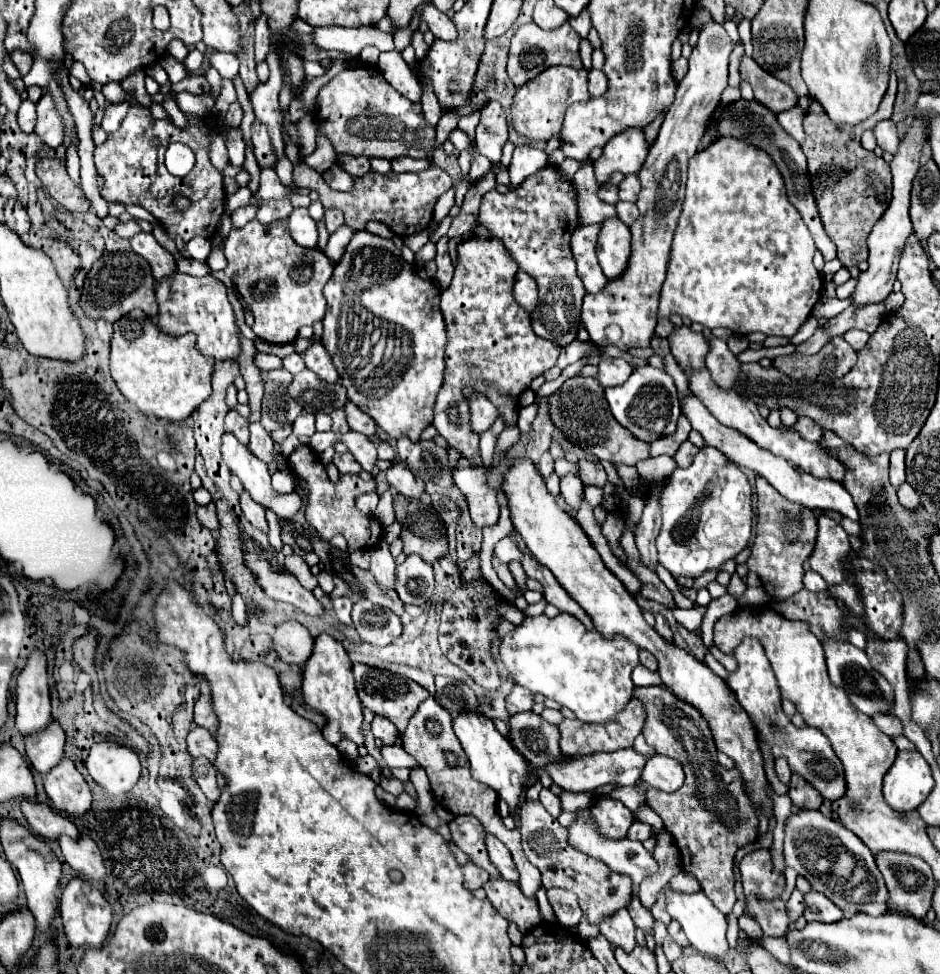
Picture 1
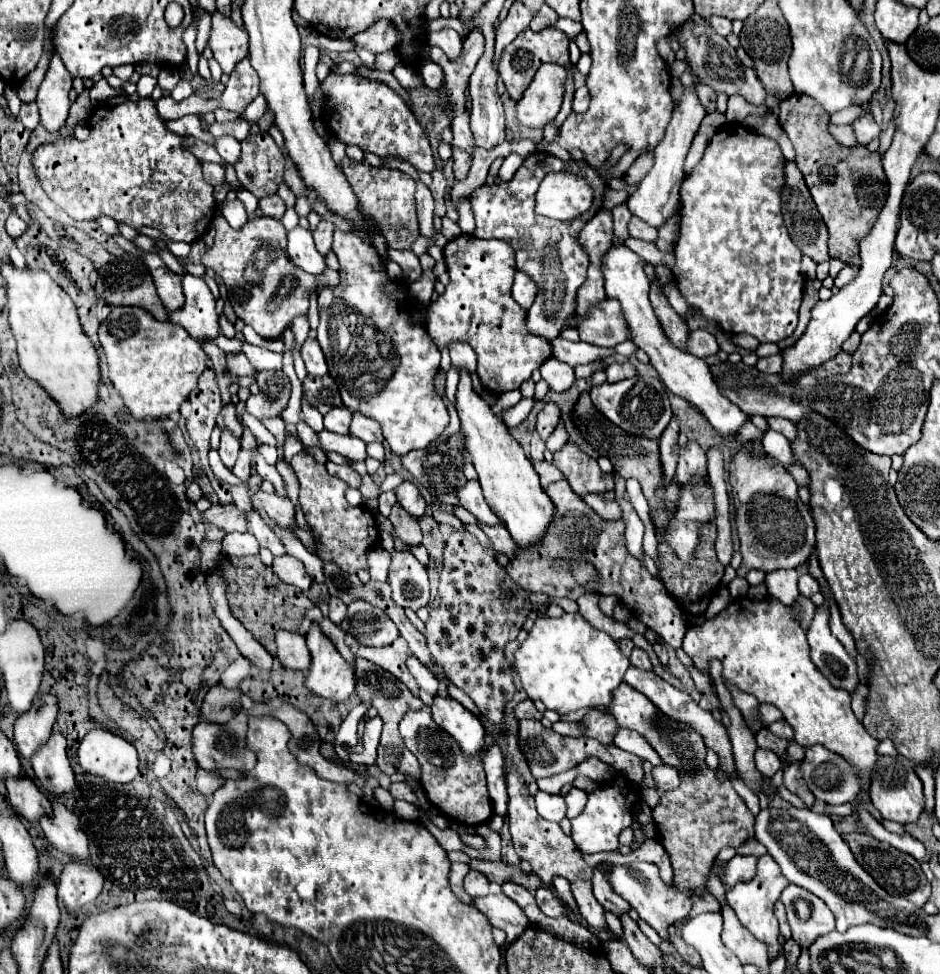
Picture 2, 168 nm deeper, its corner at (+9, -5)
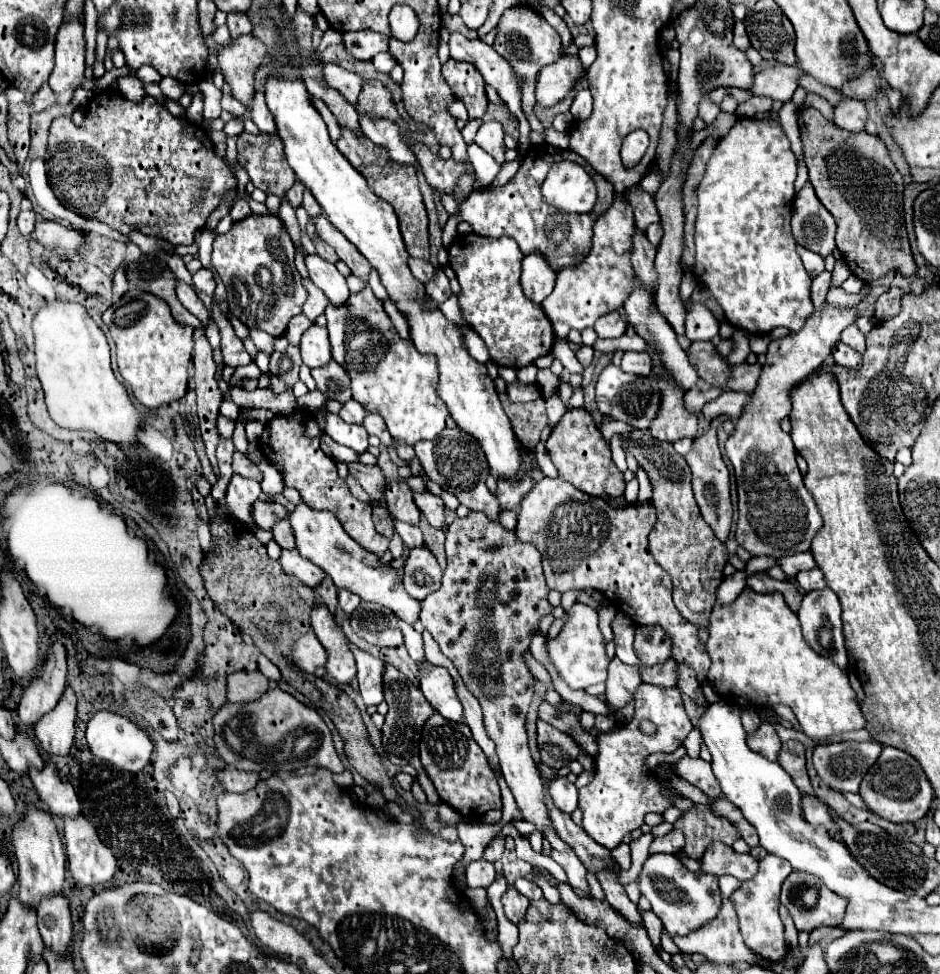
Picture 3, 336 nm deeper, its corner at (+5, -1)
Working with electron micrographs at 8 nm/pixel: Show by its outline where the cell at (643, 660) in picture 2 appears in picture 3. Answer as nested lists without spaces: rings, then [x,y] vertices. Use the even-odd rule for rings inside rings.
[[[647,625],[635,631],[635,653],[643,665],[651,667],[671,657],[671,639],[661,627]]]

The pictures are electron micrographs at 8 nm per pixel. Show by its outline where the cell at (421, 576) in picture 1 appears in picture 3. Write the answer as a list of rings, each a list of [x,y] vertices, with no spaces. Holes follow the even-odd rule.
[[[427,547],[411,549],[401,569],[403,587],[417,601],[423,601],[429,593],[439,589],[441,575],[443,573],[437,565],[437,559]]]

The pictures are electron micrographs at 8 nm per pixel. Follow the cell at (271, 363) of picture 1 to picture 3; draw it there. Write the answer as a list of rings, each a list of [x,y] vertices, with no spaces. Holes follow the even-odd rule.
[[[217,302],[213,304],[213,317],[219,325],[220,335],[221,335],[221,351],[223,351],[223,361],[225,365],[229,367],[241,367],[241,365],[249,365],[253,359],[251,355],[247,353],[247,349],[243,347],[241,339],[233,333],[233,327],[229,325],[227,319],[223,319],[219,315],[219,309]]]

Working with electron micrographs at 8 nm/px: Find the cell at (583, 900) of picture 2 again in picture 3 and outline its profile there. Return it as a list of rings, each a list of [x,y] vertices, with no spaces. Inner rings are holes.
[[[551,851],[551,859],[557,861],[569,879],[569,885],[573,889],[581,889],[581,891],[589,891],[589,883],[587,883],[587,871],[585,865],[577,859],[577,855],[573,853],[559,853],[559,851]]]

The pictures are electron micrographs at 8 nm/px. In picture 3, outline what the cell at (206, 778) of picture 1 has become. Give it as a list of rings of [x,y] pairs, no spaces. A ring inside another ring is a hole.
[[[217,769],[215,779],[223,785],[225,791],[245,793],[257,785],[259,775],[257,773],[245,773],[239,769]]]

